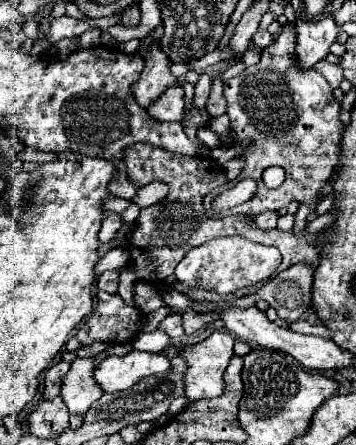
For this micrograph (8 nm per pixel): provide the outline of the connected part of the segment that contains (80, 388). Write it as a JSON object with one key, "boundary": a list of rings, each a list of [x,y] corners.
{"boundary":[[[75,359],[69,373],[63,377],[61,385],[61,399],[65,401],[71,415],[83,417],[93,401],[97,401],[103,391],[99,391],[99,385],[95,385],[91,373],[95,369],[95,361],[89,359]]]}

